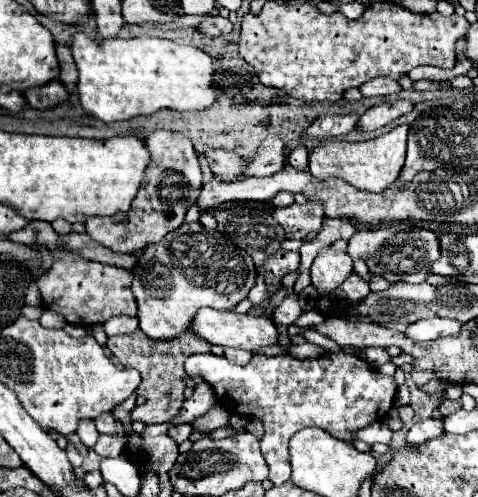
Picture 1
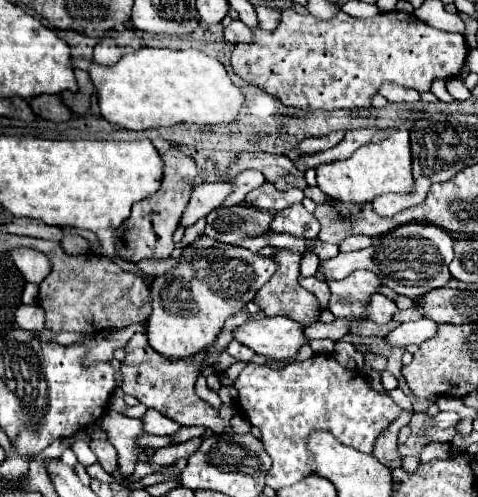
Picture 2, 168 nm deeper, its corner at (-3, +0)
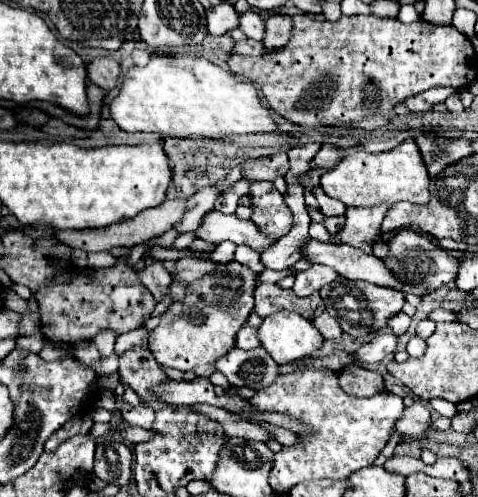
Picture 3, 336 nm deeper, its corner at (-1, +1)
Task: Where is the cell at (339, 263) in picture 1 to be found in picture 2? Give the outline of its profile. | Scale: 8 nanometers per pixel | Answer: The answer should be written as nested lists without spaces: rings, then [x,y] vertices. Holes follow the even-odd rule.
[[[353,271],[353,275],[341,279],[341,281],[327,281],[331,299],[329,299],[329,311],[337,317],[349,317],[349,319],[365,319],[363,307],[367,299],[377,293],[377,287],[381,281],[371,271]]]

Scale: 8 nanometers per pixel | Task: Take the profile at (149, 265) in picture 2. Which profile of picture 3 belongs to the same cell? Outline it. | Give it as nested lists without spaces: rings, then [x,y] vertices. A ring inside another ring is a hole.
[[[181,258],[177,260],[177,272],[173,274],[173,280],[185,280],[195,282],[207,274],[213,274],[217,270],[217,264],[211,260],[199,260],[199,258]]]

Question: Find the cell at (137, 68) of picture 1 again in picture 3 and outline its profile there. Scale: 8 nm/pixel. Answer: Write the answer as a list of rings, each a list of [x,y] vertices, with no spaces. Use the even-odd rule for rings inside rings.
[[[153,56],[147,66],[133,66],[125,74],[121,94],[111,102],[111,116],[125,132],[157,132],[171,138],[231,138],[277,130],[271,110],[261,104],[251,82],[235,78],[231,72],[225,72],[205,58],[191,56]]]

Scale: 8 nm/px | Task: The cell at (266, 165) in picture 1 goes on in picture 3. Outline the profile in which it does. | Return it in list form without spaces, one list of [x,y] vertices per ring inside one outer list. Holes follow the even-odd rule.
[[[203,188],[201,192],[197,192],[197,194],[193,194],[189,200],[187,200],[187,210],[185,210],[185,214],[183,214],[183,222],[179,222],[179,226],[175,226],[175,230],[179,232],[179,234],[183,234],[183,232],[193,232],[199,224],[201,224],[201,220],[203,220],[203,216],[209,212],[209,210],[213,210],[213,204],[215,204],[215,200],[217,200],[217,196],[219,196],[219,192],[215,192],[215,188]]]

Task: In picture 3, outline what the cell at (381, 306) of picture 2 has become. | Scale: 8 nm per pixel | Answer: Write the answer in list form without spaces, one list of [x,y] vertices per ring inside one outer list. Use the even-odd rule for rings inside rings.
[[[403,312],[395,314],[395,316],[389,320],[389,328],[391,328],[397,336],[405,334],[405,332],[409,330],[409,324],[411,324],[411,318],[409,318],[407,314],[403,314]]]

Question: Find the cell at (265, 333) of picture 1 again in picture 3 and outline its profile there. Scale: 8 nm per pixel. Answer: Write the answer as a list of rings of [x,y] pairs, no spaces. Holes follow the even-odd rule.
[[[295,312],[267,316],[259,326],[259,340],[277,364],[307,358],[325,342],[315,324]]]

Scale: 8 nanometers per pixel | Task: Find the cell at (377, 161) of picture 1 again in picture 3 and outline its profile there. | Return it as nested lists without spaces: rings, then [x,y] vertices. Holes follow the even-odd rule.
[[[413,138],[405,140],[391,152],[383,152],[383,154],[355,152],[347,156],[333,170],[321,176],[321,188],[325,190],[327,196],[341,200],[347,208],[349,206],[371,208],[379,204],[395,204],[401,200],[413,204],[427,204],[431,198],[429,174]]]

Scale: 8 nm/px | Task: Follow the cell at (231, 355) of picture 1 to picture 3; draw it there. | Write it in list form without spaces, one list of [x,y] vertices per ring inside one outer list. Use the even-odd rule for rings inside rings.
[[[243,326],[237,334],[237,348],[243,348],[243,350],[253,350],[253,348],[259,348],[259,338],[257,338],[257,328],[251,328],[251,326]]]

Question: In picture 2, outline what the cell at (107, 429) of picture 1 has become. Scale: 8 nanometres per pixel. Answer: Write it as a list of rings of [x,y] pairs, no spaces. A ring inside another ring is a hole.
[[[109,409],[101,417],[99,425],[107,433],[113,447],[117,449],[119,473],[123,475],[123,479],[129,479],[135,473],[135,467],[141,459],[147,461],[153,457],[153,453],[155,453],[153,449],[137,443],[137,439],[141,435],[145,435],[141,419],[131,419],[131,417],[125,417],[125,415]]]

